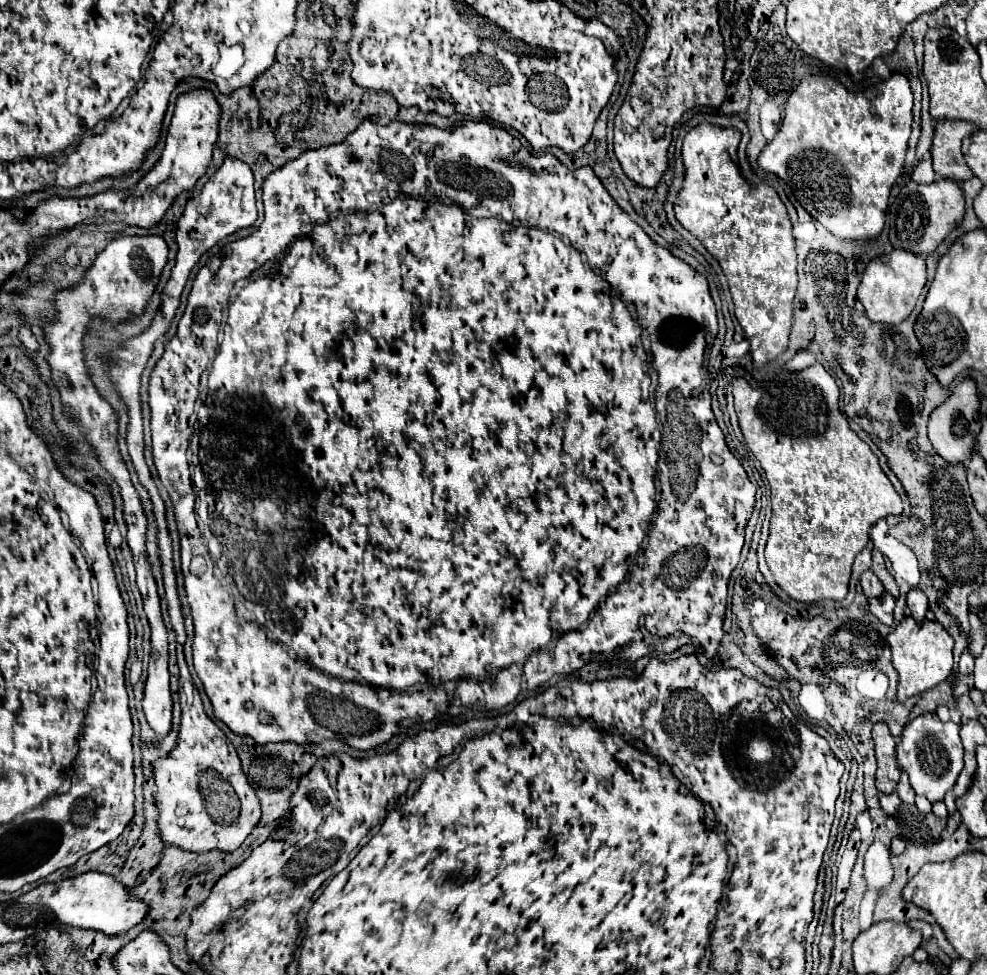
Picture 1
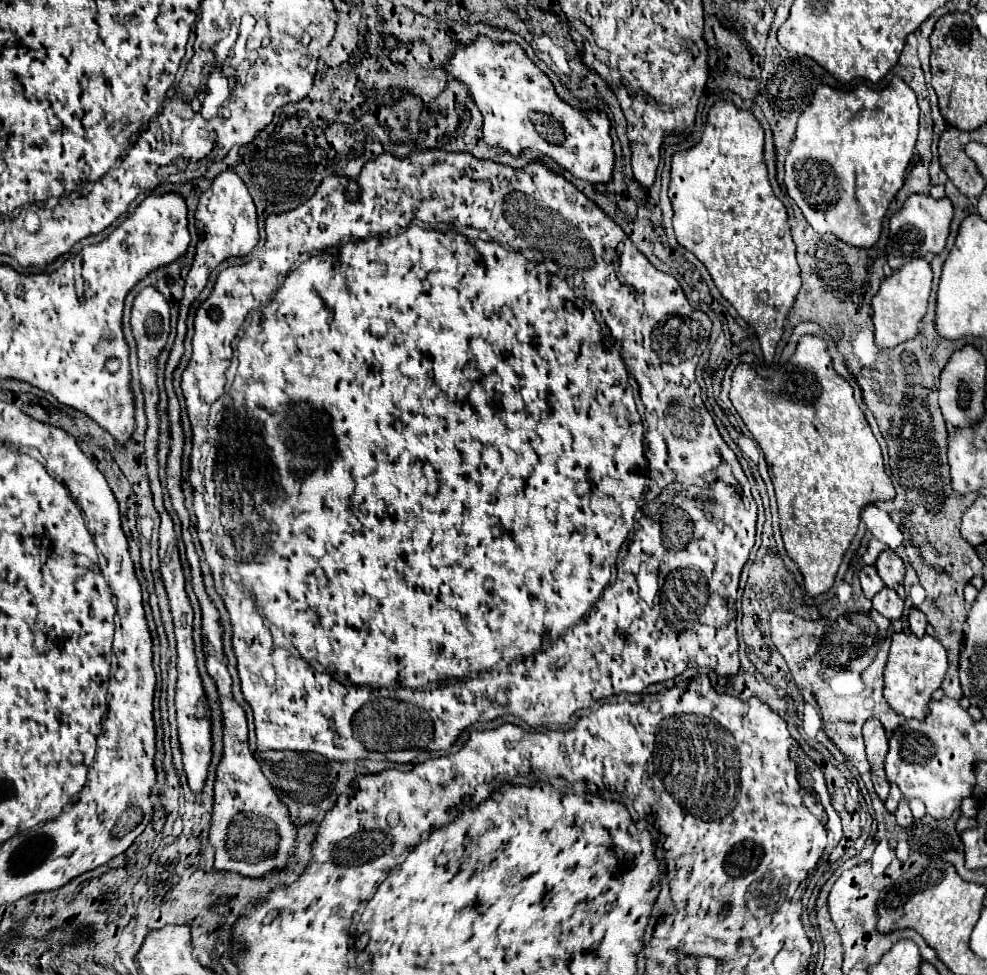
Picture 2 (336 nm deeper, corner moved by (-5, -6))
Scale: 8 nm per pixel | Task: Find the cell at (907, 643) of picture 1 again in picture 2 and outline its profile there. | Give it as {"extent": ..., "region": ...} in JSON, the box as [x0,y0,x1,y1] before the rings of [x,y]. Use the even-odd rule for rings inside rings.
{"extent":[884,632,948,720],"region":[[[896,632],[892,636],[888,664],[884,668],[884,680],[886,680],[884,696],[900,716],[922,720],[928,714],[930,696],[934,690],[940,688],[946,672],[948,672],[946,648],[936,638],[932,638],[930,634],[918,638],[912,636],[912,632]]]}

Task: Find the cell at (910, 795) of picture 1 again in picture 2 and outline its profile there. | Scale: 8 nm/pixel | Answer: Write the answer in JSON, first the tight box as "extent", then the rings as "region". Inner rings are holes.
{"extent":[896,800,912,828],"region":[[[900,800],[900,806],[898,806],[898,810],[896,810],[896,820],[898,820],[898,824],[902,826],[902,828],[906,828],[906,826],[910,826],[912,824],[912,812],[910,812],[910,806],[908,806],[908,800]]]}

